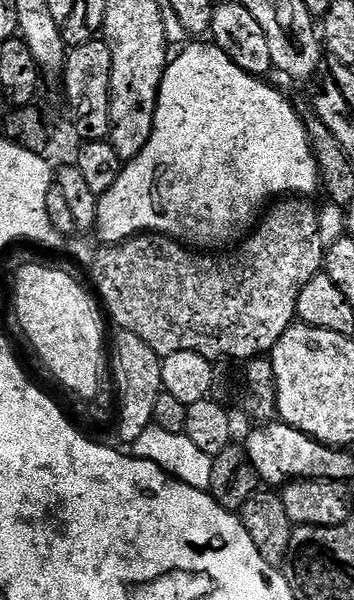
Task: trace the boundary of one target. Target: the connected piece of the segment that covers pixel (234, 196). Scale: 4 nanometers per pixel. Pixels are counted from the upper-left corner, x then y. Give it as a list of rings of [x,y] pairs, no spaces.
[[[192,42],[192,45],[189,43],[187,46],[181,47],[177,51],[181,52],[177,56],[175,53],[169,59],[164,74],[160,77],[160,93],[156,99],[156,117],[150,134],[150,142],[146,142],[142,154],[138,154],[133,160],[127,161],[121,167],[114,186],[110,186],[108,193],[98,199],[98,218],[96,219],[94,236],[101,240],[99,242],[101,245],[121,244],[124,240],[132,239],[133,236],[155,234],[168,236],[172,240],[178,240],[181,244],[191,246],[196,250],[224,250],[227,249],[224,248],[227,244],[234,243],[233,245],[235,245],[237,242],[243,241],[253,231],[253,221],[250,222],[248,219],[256,211],[259,213],[269,202],[275,201],[285,194],[292,198],[312,198],[316,188],[318,192],[321,187],[318,162],[312,152],[312,139],[308,137],[305,121],[303,119],[300,121],[300,116],[292,109],[291,102],[278,89],[264,84],[268,82],[246,74],[246,70],[234,66],[234,62],[230,62],[230,58],[226,58],[226,54],[222,54],[218,45],[211,42],[200,43],[204,42]]]

